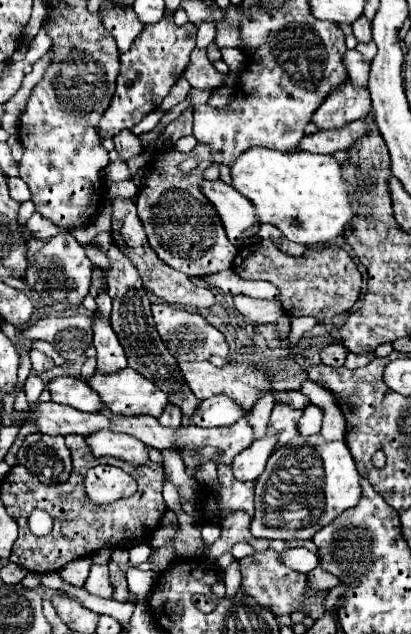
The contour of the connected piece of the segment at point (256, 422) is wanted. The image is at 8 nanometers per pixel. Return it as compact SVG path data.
M269 394L261 396L261 400L255 404L253 412L247 416L253 432L255 432L255 440L257 438L263 438L265 436L265 428L269 424L269 414L271 414L271 408L273 408L273 398Z

